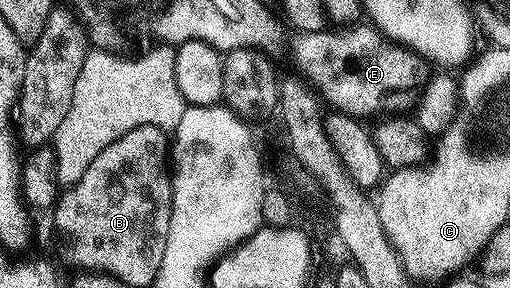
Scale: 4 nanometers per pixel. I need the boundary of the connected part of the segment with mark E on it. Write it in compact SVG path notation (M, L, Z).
M362 24L339 28L337 30L339 33L330 33L331 31L320 33L295 32L292 49L294 61L300 69L298 71L304 74L310 88L331 110L346 113L355 119L367 119L366 117L374 116L377 118L385 113L394 115L402 111L398 109L406 109L409 105L411 108L416 101L416 90L427 80L427 62L417 53L411 51L409 47L399 45L397 41L384 36L379 29L374 28L373 24Z

